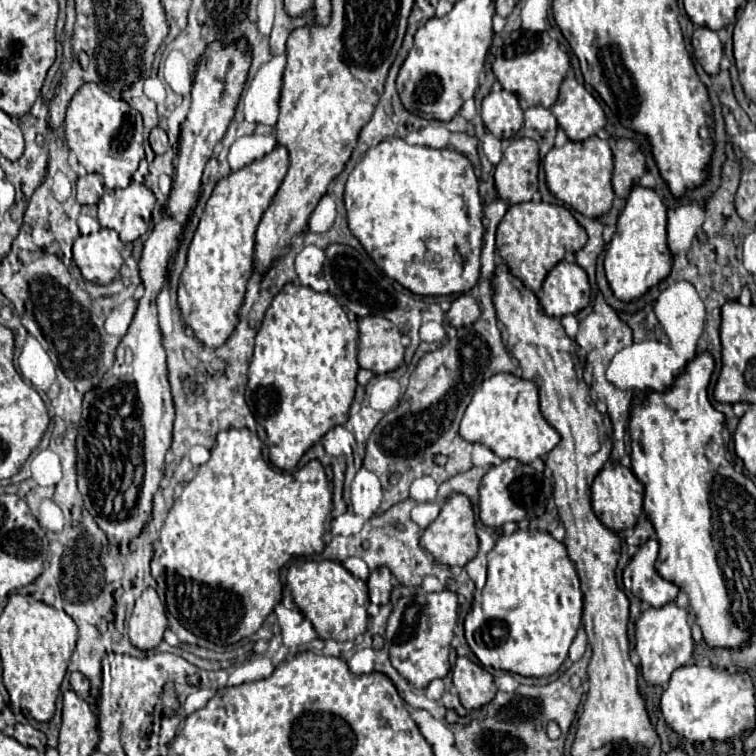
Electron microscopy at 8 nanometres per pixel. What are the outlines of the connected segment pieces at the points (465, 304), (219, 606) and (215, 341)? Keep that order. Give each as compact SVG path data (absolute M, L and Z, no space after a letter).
M461 294L459 298L453 300L447 312L447 322L455 328L461 328L461 326L473 324L479 316L481 316L481 310L479 310L477 300L471 294Z
M229 428L229 430L221 430L217 434L217 442L211 448L211 458L199 466L199 470L195 472L195 476L183 486L181 496L173 502L163 528L161 528L161 536L159 542L155 546L155 556L151 560L151 572L155 578L165 578L167 584L167 610L171 612L171 616L175 616L179 620L181 626L185 626L187 630L191 630L195 636L205 638L213 644L235 644L245 636L251 636L259 630L259 626L263 624L263 620L273 612L275 604L281 600L281 568L293 558L293 556L309 556L309 554L319 554L323 552L325 544L323 544L323 534L325 534L325 520L333 510L333 492L331 492L331 484L327 480L325 468L321 466L319 460L311 460L309 464L305 464L303 468L295 470L295 472L279 472L275 468L271 468L265 460L263 460L263 452L261 452L263 444L257 438L257 434L249 432L249 428Z
M275 146L275 150L261 160L255 160L219 180L205 204L203 216L189 244L187 266L179 280L179 308L185 326L189 326L209 348L219 348L233 334L239 322L239 308L245 298L247 282L253 274L255 230L281 186L287 168L287 148Z

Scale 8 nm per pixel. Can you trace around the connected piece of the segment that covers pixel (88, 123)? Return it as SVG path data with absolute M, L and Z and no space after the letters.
M91 82L79 88L69 102L65 116L65 140L69 150L75 152L79 164L87 172L101 174L107 188L127 188L141 158L145 158L141 114L125 100L111 98Z

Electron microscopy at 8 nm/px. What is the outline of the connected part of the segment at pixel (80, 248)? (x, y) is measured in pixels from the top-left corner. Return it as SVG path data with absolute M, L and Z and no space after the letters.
M101 228L95 234L79 236L73 244L73 262L83 278L95 284L109 284L123 264L123 242L115 230Z

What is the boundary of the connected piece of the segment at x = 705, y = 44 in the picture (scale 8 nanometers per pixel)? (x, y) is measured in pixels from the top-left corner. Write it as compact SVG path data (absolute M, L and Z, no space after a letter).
M697 28L693 32L693 46L697 62L709 76L715 76L719 72L719 62L723 58L723 46L717 38L717 32L709 28Z

